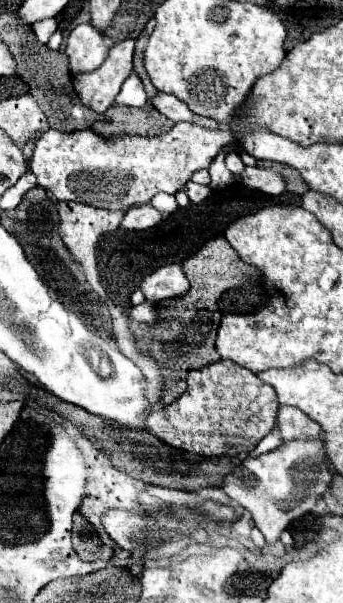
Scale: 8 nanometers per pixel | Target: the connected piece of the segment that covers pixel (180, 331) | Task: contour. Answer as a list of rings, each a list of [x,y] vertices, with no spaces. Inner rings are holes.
[[[224,236],[206,242],[196,254],[192,254],[192,258],[182,264],[182,268],[186,272],[186,278],[190,280],[188,294],[156,304],[156,312],[162,318],[160,324],[130,324],[130,332],[136,340],[136,346],[144,354],[152,354],[152,358],[160,362],[160,370],[164,370],[164,394],[160,396],[162,404],[174,402],[174,398],[178,398],[186,390],[186,374],[190,370],[202,368],[220,358],[220,354],[216,354],[214,340],[216,328],[222,318],[218,308],[218,298],[222,296],[222,292],[234,286],[242,286],[242,280],[250,282],[252,278],[262,278],[260,270],[246,266],[240,260],[236,250],[228,244]]]

